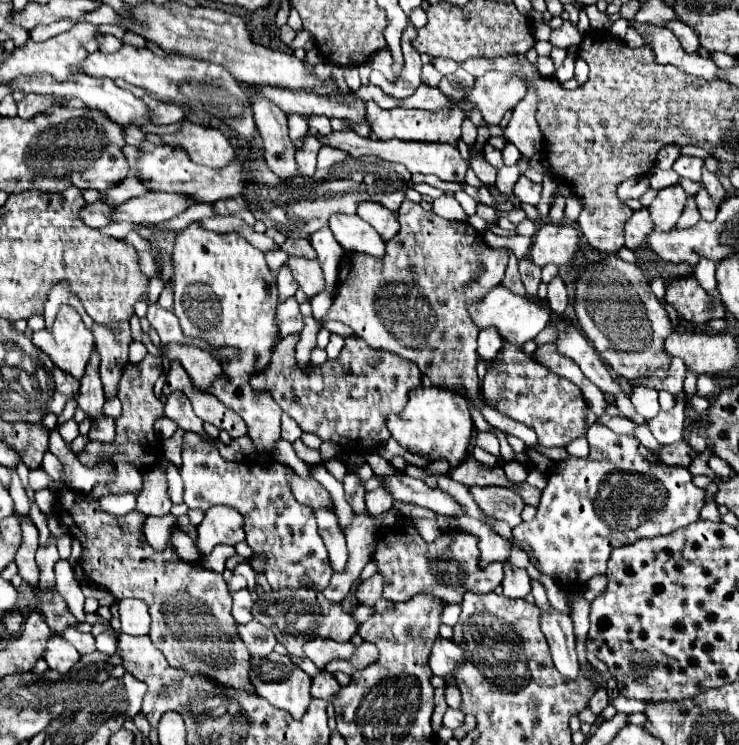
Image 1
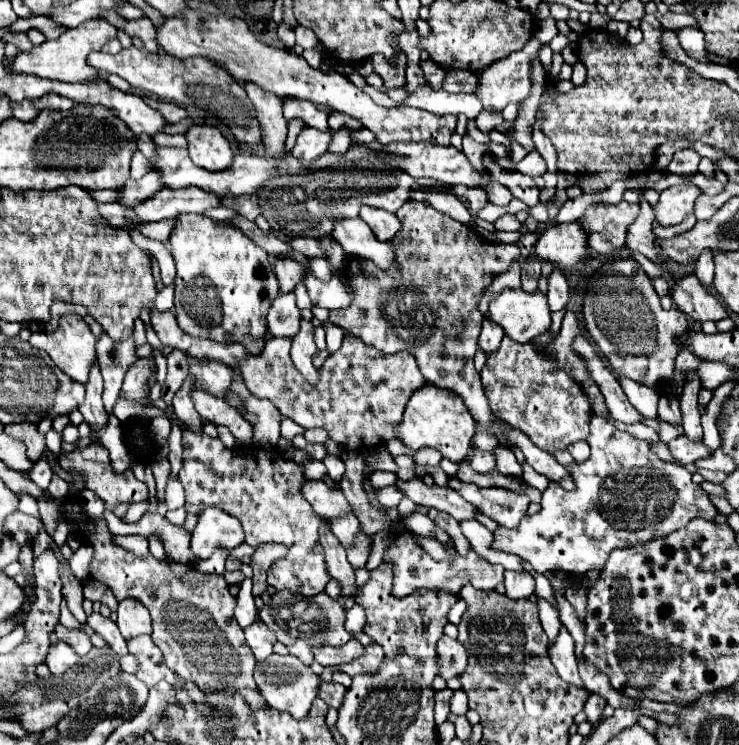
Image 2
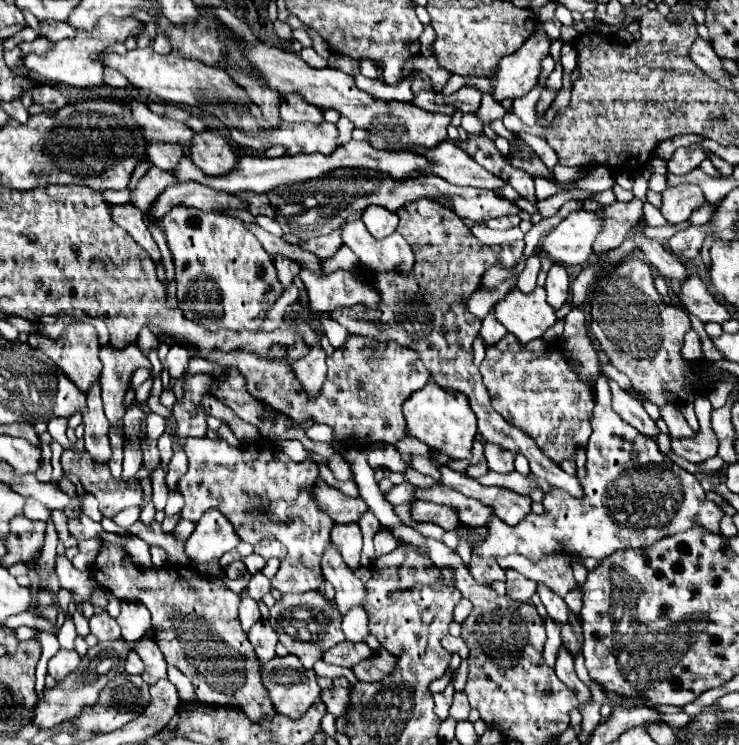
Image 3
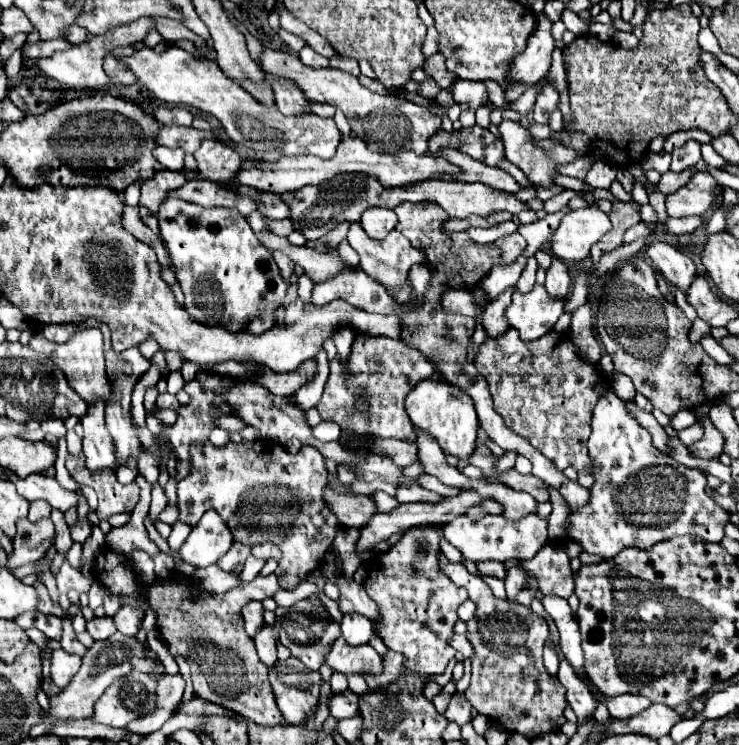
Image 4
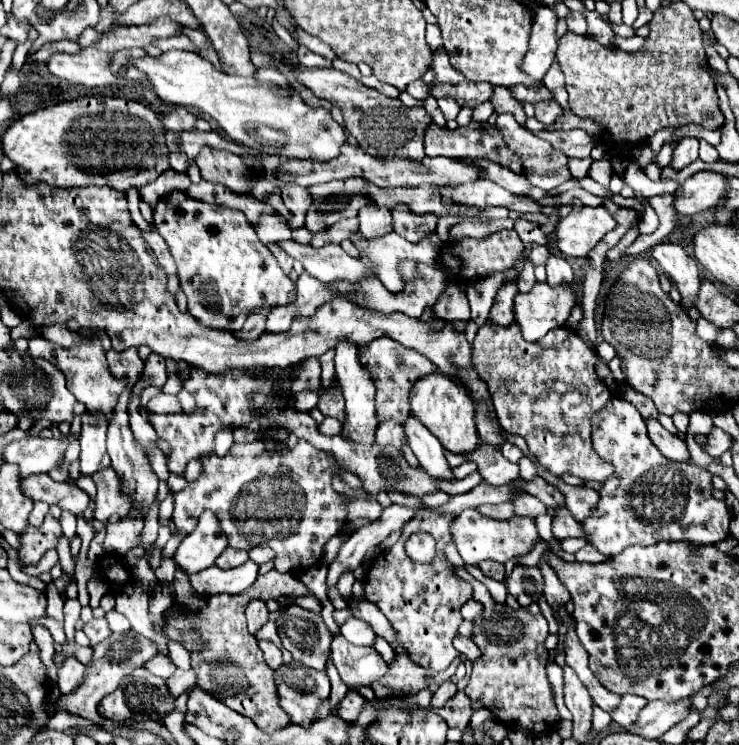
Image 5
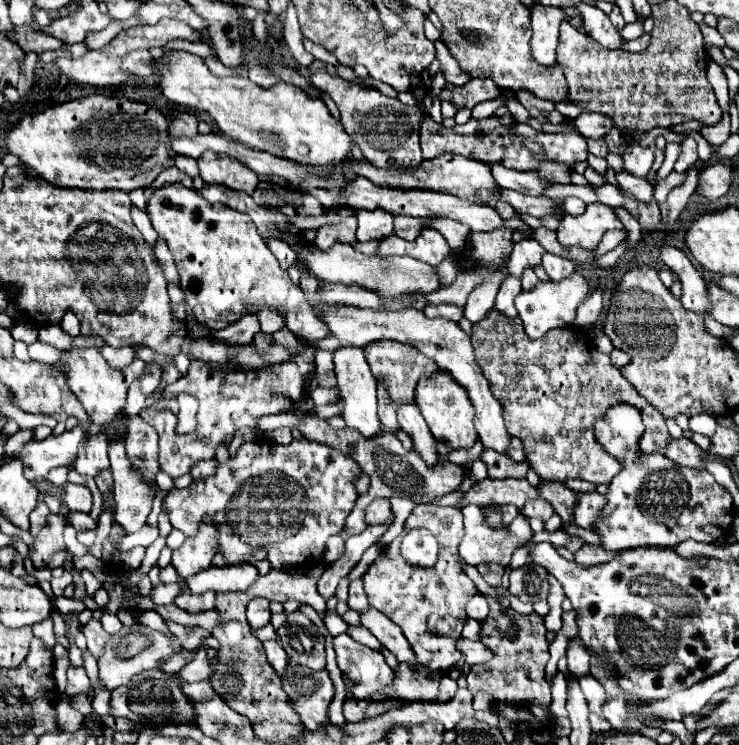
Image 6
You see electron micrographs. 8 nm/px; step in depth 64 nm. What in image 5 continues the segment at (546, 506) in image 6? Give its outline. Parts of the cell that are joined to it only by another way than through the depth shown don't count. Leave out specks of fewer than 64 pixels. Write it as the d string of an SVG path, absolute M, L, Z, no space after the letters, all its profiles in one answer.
M518 494L514 500L514 512L516 512L516 516L536 518L540 514L546 514L546 506L530 494Z

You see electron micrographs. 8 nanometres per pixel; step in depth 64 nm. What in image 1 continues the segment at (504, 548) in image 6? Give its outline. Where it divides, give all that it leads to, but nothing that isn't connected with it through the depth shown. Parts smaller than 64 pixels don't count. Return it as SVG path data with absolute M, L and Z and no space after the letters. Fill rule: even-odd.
M594 422L588 428L586 438L590 442L588 458L570 456L560 462L560 472L548 476L548 486L542 492L538 514L532 522L522 522L520 526L516 526L510 538L510 544L528 544L540 564L540 572L562 586L578 582L584 584L594 574L604 574L612 548L634 544L642 538L670 534L678 528L696 522L706 504L704 488L696 488L690 482L692 474L686 468L668 466L656 460L656 456L650 454L648 448L634 436L614 434L610 428L602 426L600 422ZM412 518L412 522L414 522L414 526L416 526L416 530L418 530L418 534L426 540L426 542L434 542L434 540L438 540L440 538L440 528L436 526L436 522L434 520L426 520L426 518Z

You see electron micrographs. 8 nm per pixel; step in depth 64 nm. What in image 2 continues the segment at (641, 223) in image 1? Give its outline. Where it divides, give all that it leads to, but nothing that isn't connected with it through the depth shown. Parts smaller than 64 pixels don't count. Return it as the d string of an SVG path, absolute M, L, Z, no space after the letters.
M642 200L640 216L628 226L626 246L644 254L654 264L664 264L664 258L660 256L660 246L656 244L656 238L652 234L652 224L654 224L654 212L652 212L650 204L646 200Z

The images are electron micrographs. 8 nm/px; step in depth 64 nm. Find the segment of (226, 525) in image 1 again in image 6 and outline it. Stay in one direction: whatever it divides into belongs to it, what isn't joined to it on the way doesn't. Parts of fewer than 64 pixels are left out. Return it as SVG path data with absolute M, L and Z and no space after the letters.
M204 520L202 530L194 538L186 538L180 548L172 552L170 564L182 578L190 578L212 564L216 554L216 526L212 520Z

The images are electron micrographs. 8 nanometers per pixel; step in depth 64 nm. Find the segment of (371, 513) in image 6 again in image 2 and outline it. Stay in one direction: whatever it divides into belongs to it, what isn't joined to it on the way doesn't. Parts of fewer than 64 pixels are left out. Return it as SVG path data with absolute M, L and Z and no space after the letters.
M308 480L302 488L302 496L312 504L314 512L324 518L340 518L352 512L352 504L346 500L338 486L328 486L324 480Z

